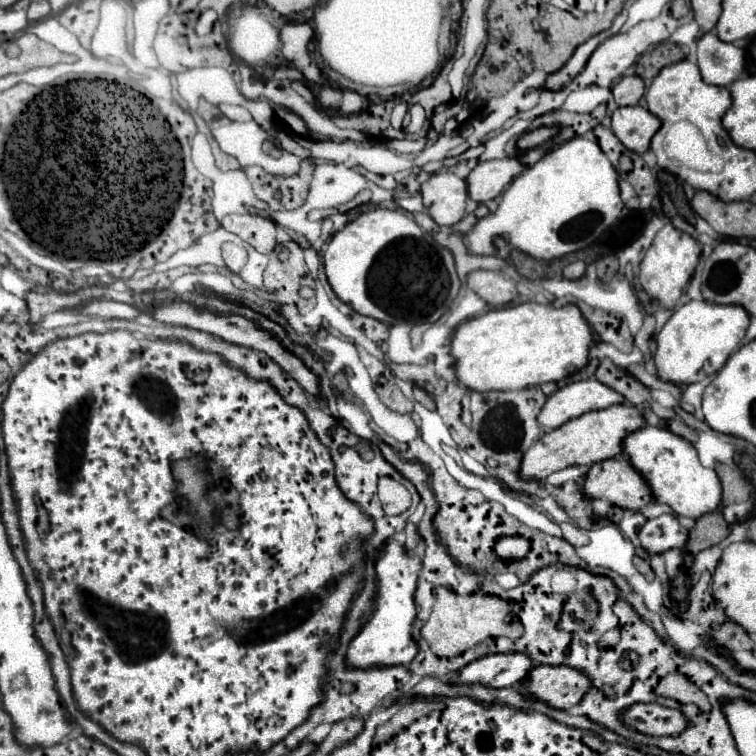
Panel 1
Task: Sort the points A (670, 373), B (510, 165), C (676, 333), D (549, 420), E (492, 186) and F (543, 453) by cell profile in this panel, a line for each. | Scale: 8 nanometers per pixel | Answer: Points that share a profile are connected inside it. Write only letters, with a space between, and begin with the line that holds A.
A C
B E
D
F

